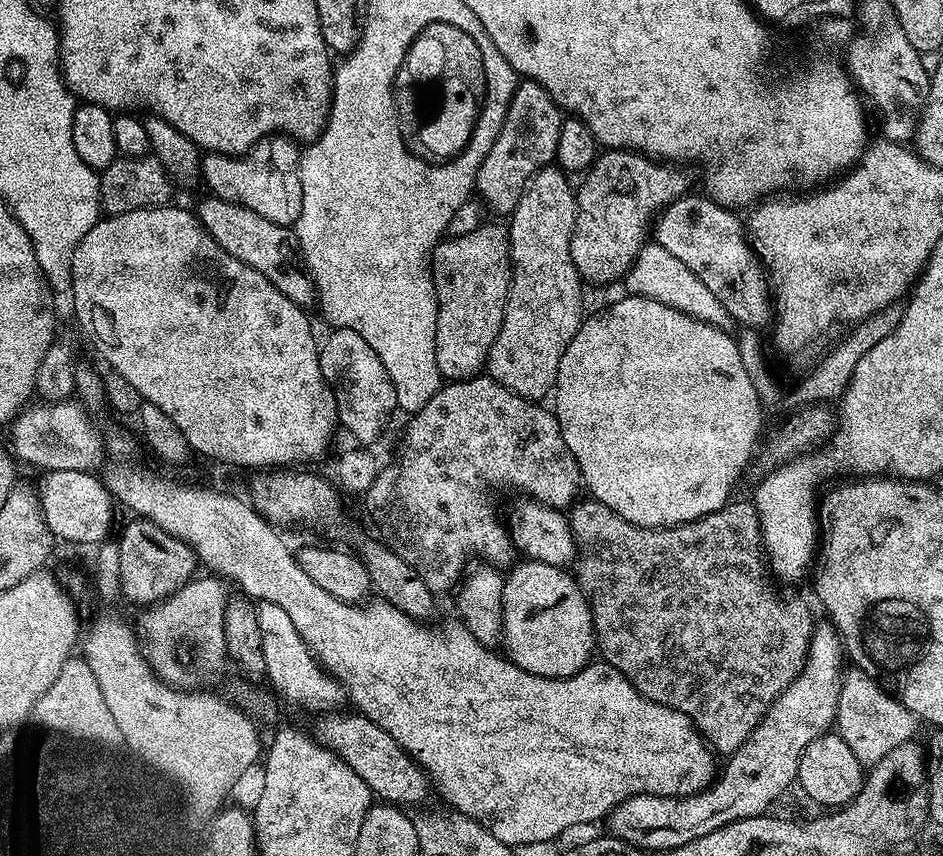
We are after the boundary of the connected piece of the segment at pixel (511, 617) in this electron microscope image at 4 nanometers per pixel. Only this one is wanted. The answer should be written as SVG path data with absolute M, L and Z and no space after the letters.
M525 559L520 563L524 564L517 563L504 576L502 589L502 610L504 611L502 648L507 659L530 674L538 674L546 678L566 678L578 674L593 659L596 631L592 625L588 600L582 594L580 585L576 583L575 575L562 568L546 566L546 562L541 560Z

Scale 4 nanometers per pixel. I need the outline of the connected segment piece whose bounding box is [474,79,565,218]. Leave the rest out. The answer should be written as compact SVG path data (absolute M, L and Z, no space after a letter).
M521 79L517 83L506 110L506 118L502 122L502 130L498 130L498 138L494 138L490 154L486 154L486 158L482 158L482 166L478 166L474 192L477 197L481 196L479 199L487 211L489 208L504 216L500 218L511 217L525 186L532 181L533 174L555 161L558 134L564 121L562 109L552 101L542 86L538 86L538 82Z

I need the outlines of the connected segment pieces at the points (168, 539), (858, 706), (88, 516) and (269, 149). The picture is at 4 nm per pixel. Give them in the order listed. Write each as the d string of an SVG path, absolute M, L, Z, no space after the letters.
M139 518L129 521L124 533L118 536L123 599L143 606L158 604L193 579L195 572L192 571L198 568L196 553L189 544L174 538L174 534L166 534L166 530L154 526L154 522Z
M855 666L845 671L835 722L837 735L864 766L876 764L894 747L909 743L920 727L919 717L890 692L882 691L868 674L865 669Z
M54 470L47 473L43 477L45 480L38 484L44 517L56 540L69 539L71 542L102 543L109 539L108 531L112 528L112 508L114 509L112 493L109 492L108 487L99 475L92 475L96 474L91 471L83 472L82 470Z
M283 134L263 136L243 156L207 153L200 161L199 175L211 195L238 206L246 206L246 210L262 214L262 218L267 218L269 222L292 226L302 214L300 154L297 141Z

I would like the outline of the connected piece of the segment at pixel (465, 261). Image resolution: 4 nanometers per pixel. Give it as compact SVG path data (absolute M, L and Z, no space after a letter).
M484 222L470 230L470 234L441 239L432 252L432 277L438 302L436 361L441 377L449 381L471 380L481 375L488 362L490 346L494 346L494 338L498 338L498 330L502 326L508 287L512 281L512 255L507 227L500 224Z

